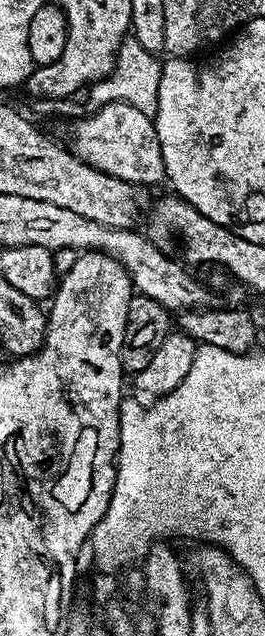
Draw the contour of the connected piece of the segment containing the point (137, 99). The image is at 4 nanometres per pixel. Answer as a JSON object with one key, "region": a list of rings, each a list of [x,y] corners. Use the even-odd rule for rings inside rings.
{"region":[[[129,36],[120,43],[115,57],[115,68],[110,74],[92,83],[88,89],[78,90],[67,98],[46,99],[43,106],[53,116],[65,116],[71,118],[70,120],[78,120],[84,117],[85,113],[94,113],[111,102],[123,102],[137,108],[145,115],[154,117],[161,70],[160,59],[143,48],[133,36]],[[81,108],[84,110],[82,111]]]}

